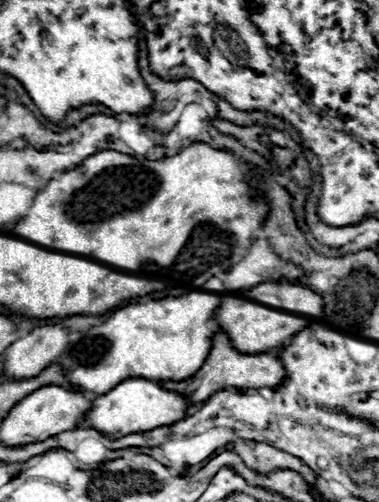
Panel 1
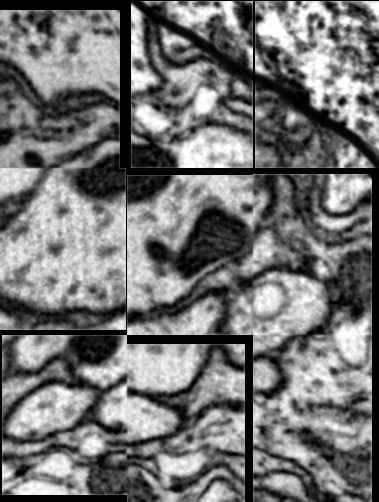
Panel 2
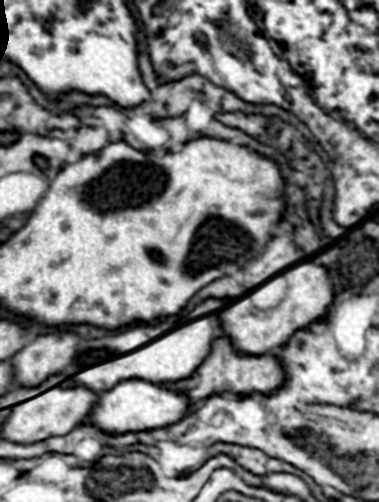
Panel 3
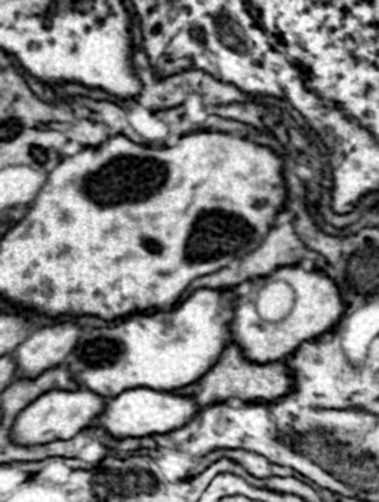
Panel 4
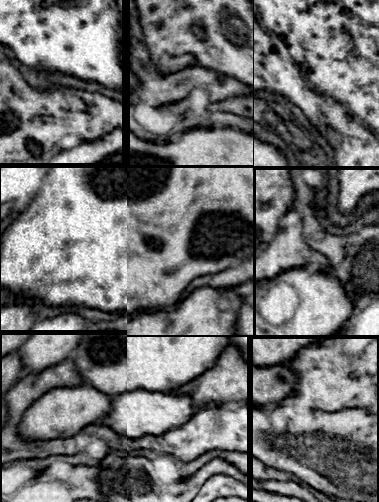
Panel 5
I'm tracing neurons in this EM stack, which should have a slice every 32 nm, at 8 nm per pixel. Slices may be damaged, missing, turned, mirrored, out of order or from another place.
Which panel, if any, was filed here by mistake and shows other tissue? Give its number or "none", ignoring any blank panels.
none

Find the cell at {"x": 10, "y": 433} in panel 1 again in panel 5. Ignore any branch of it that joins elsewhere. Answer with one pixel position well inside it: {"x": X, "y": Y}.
{"x": 58, "y": 414}

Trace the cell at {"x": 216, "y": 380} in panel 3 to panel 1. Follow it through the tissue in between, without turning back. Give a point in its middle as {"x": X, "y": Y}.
{"x": 226, "y": 368}

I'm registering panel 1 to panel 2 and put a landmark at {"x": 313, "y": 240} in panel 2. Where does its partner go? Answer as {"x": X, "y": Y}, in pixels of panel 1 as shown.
{"x": 313, "y": 251}

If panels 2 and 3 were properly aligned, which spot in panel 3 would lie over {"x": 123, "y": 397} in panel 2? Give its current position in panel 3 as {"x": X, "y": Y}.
{"x": 117, "y": 402}

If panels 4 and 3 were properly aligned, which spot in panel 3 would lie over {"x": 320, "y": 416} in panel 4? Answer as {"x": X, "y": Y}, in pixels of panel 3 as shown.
{"x": 317, "y": 409}

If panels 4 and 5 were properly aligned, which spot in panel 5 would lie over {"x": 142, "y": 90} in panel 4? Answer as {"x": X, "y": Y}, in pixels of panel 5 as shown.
{"x": 145, "y": 87}

